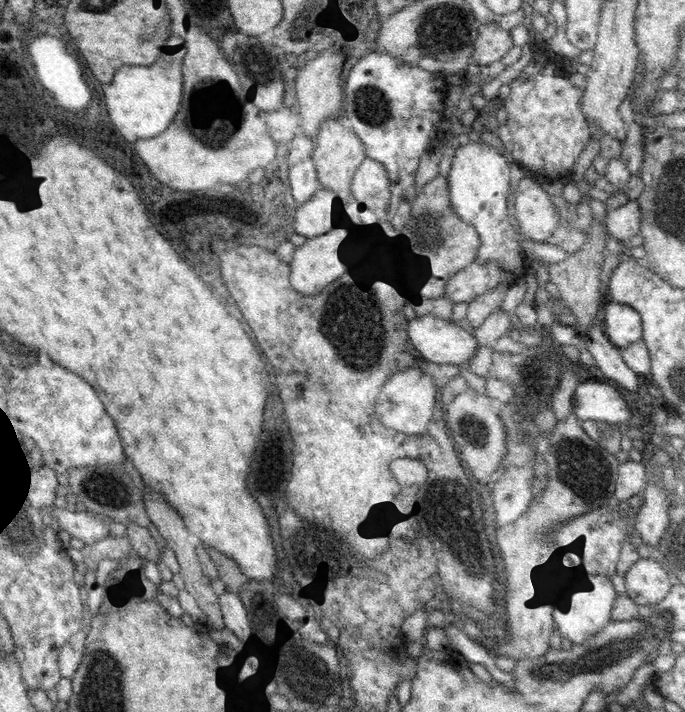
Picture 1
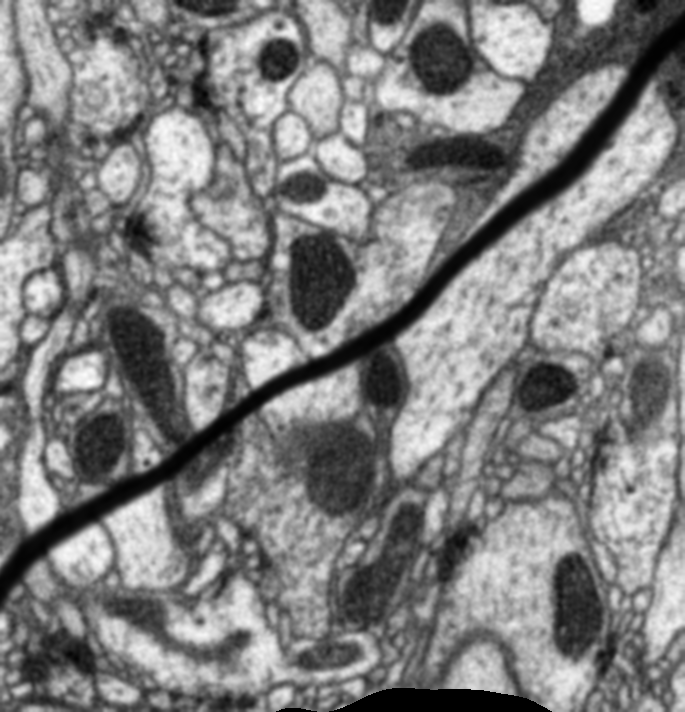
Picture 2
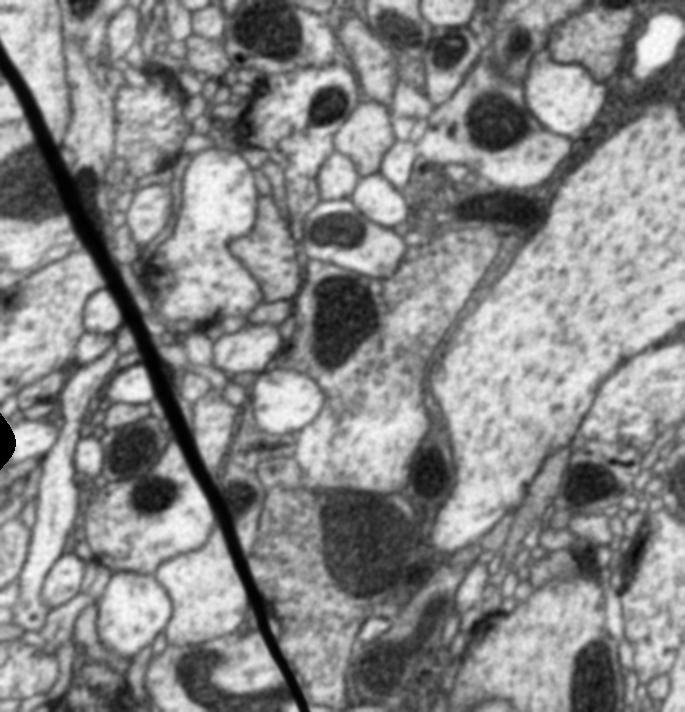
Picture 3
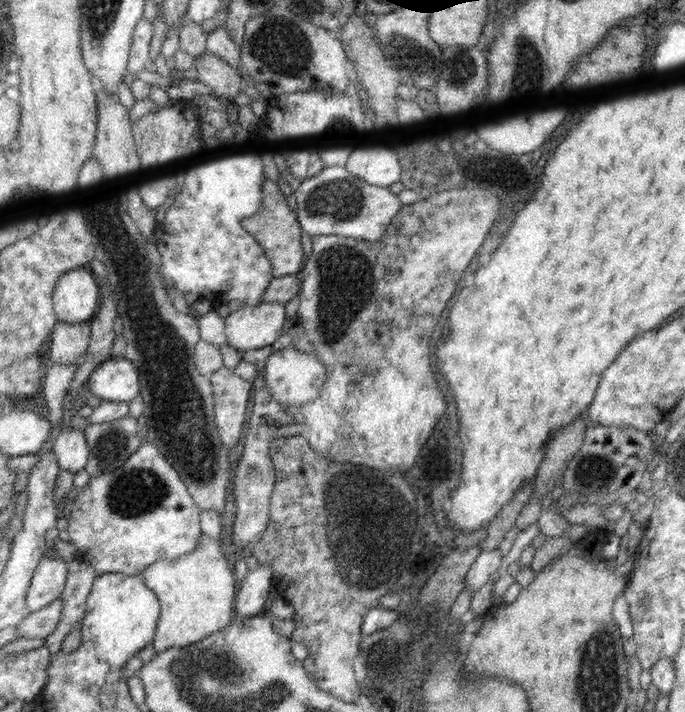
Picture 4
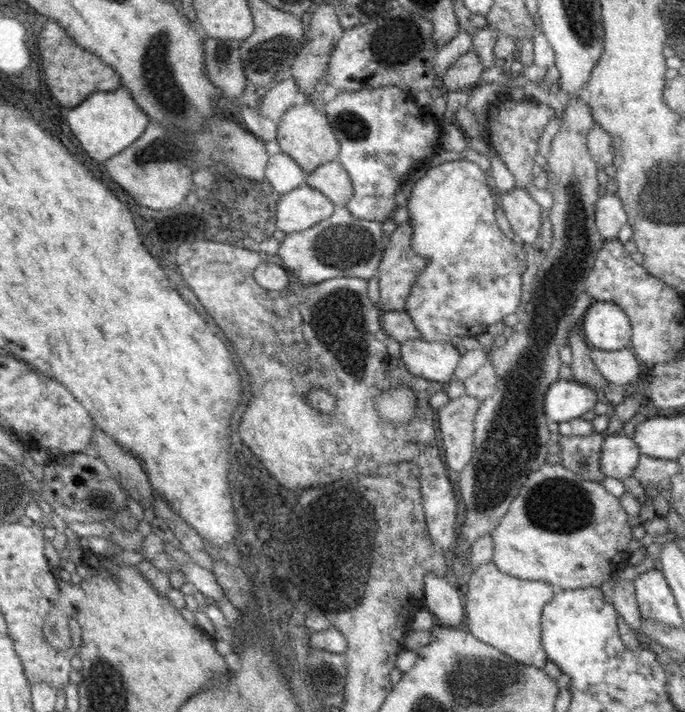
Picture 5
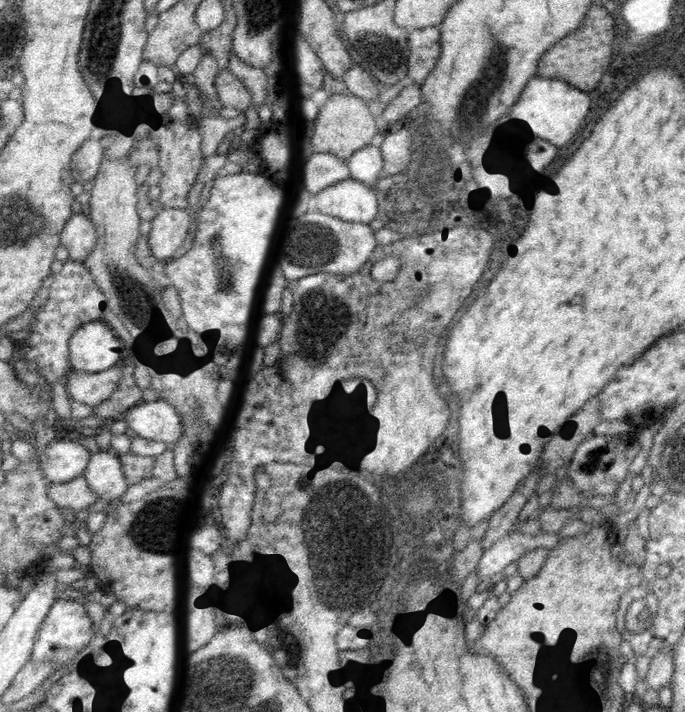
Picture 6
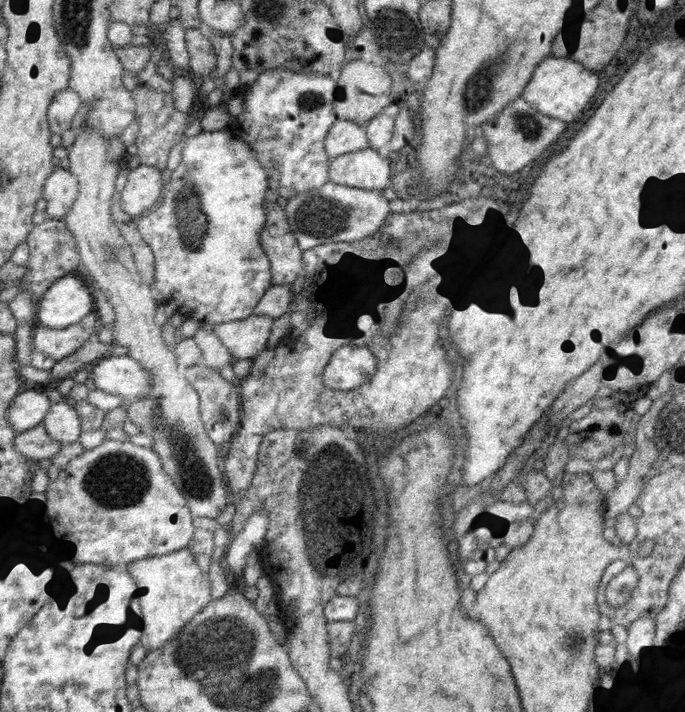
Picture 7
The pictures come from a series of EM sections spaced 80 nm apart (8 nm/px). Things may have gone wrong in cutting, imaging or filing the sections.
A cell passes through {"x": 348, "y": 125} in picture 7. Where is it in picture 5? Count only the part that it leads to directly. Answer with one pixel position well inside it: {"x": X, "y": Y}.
{"x": 331, "y": 179}

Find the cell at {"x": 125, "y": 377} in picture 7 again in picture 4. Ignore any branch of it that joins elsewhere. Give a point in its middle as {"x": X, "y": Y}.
{"x": 117, "y": 380}

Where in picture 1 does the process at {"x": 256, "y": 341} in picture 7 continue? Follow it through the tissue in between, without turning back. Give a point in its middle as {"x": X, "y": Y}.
{"x": 444, "y": 342}

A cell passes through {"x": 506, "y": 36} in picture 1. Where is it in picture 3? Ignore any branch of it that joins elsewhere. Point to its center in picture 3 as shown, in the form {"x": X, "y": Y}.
{"x": 206, "y": 56}

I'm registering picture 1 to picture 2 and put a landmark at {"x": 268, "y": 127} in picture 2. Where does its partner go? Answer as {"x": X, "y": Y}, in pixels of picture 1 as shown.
{"x": 388, "y": 172}

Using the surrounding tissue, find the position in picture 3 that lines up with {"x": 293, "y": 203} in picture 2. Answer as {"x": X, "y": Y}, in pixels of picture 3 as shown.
{"x": 327, "y": 244}

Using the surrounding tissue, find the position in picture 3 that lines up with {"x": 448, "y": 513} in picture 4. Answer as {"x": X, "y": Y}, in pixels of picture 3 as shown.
{"x": 443, "y": 523}

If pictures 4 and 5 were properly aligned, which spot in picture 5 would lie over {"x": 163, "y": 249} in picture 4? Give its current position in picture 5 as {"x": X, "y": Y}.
{"x": 517, "y": 281}

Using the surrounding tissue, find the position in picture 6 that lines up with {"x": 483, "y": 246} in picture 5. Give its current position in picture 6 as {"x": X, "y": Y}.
{"x": 215, "y": 260}

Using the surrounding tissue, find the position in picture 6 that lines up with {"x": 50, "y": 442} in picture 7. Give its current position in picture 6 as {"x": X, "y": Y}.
{"x": 96, "y": 491}

